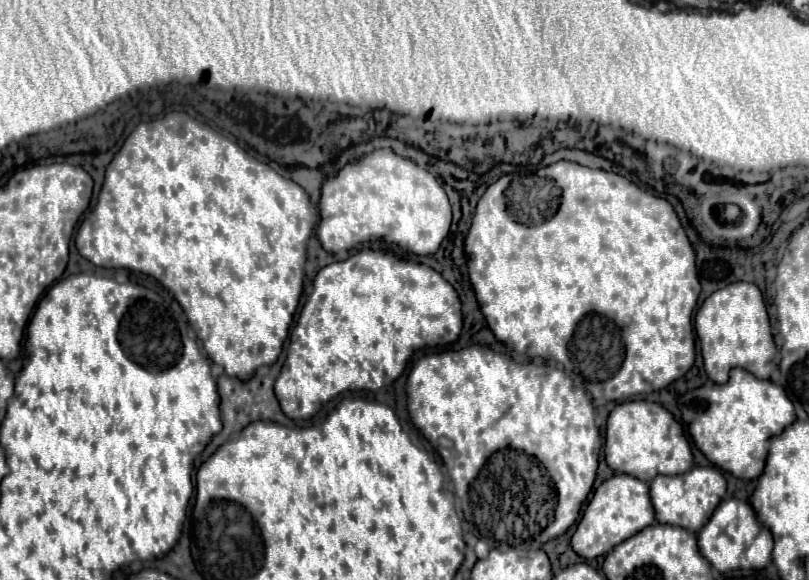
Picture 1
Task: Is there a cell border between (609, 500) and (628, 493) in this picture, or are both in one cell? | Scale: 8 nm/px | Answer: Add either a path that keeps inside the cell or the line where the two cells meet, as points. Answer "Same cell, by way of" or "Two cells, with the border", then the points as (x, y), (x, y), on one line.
Same cell, by way of (615, 485)

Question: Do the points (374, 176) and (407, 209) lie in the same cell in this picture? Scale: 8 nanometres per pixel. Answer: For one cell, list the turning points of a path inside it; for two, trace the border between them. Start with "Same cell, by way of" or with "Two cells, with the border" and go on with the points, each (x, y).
Same cell, by way of (395, 192)

